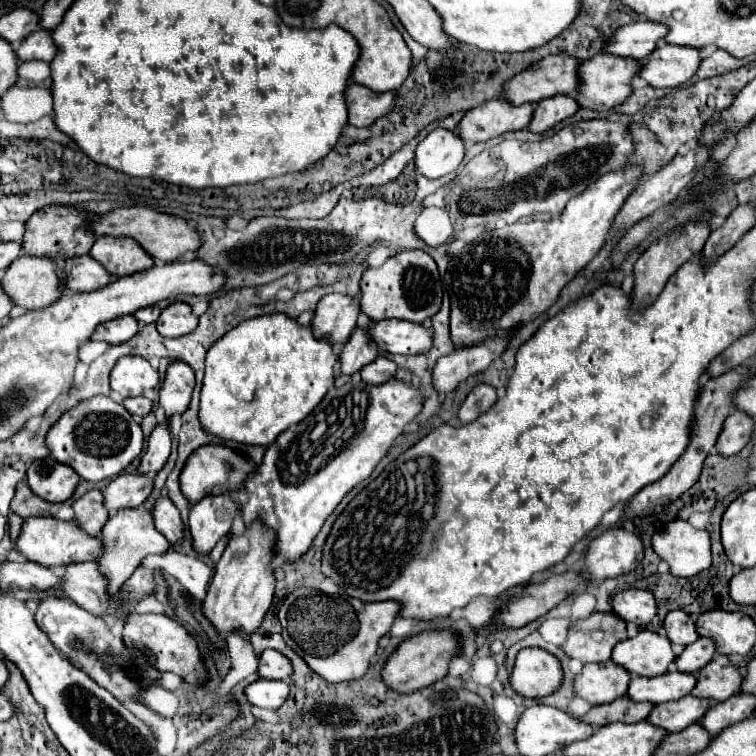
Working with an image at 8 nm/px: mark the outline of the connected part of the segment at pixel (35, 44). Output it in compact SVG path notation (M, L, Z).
M37 30L31 36L27 36L21 46L15 50L15 56L19 60L43 60L43 62L51 62L55 56L55 42L51 38L49 32L45 30Z

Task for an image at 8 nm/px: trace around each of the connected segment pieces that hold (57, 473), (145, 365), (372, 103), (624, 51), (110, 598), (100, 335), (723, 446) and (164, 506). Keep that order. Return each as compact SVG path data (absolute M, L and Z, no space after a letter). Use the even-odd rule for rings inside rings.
M53 456L35 460L27 470L27 478L31 490L39 498L53 504L67 502L81 482L79 474L73 468L67 468L67 464L57 462Z
M123 356L111 370L111 390L127 396L143 396L159 384L157 370L141 356Z
M351 82L349 88L345 90L345 104L347 104L347 110L349 110L347 124L355 126L355 128L367 128L379 116L391 112L393 102L395 102L393 92L375 94L373 90Z
M639 20L619 28L619 32L611 36L611 42L607 42L607 48L603 48L603 52L621 58L643 60L651 54L651 50L655 50L657 42L661 42L665 34L667 26L649 20Z
M97 562L69 564L63 576L63 590L67 596L97 616L113 616L119 612L123 598L119 592L109 592L107 578L97 570Z
M121 316L105 324L99 324L99 328L93 334L93 340L105 340L109 344L123 344L131 340L137 334L137 330L139 330L137 320L133 316Z
M735 408L735 412L725 420L725 426L719 434L719 440L717 440L717 446L715 446L719 450L719 454L721 456L739 454L753 434L753 424L755 422L749 414Z
M157 498L155 508L153 508L153 516L155 516L157 530L161 534L165 534L171 544L177 544L183 540L185 526L179 516L179 510L175 508L175 504L171 504L169 498Z

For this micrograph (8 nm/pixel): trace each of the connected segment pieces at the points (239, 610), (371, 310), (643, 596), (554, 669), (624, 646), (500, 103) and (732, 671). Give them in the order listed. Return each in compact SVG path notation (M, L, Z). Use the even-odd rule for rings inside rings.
M261 520L249 524L239 536L231 534L203 600L205 616L221 634L227 634L229 630L245 630L247 634L251 634L261 626L275 594L275 574L271 568L273 554L275 532L267 528Z
M403 250L391 258L387 258L387 262L379 268L369 268L363 274L361 280L361 310L373 320L409 320L409 322L425 322L427 318L431 318L433 314L439 312L441 308L441 280L439 280L439 272L435 266L435 260L423 252L423 250Z
M625 590L613 598L613 612L619 614L625 622L633 622L637 626L647 626L657 614L655 596L649 590Z
M525 648L517 654L511 674L515 692L527 698L543 698L553 694L563 682L563 668L559 660L541 648Z
M641 630L635 638L619 642L613 650L613 662L625 666L631 674L659 676L667 672L667 666L675 660L671 642L651 630Z
M495 98L465 112L459 122L459 138L463 142L487 142L495 136L527 128L531 116L531 104L511 106L505 98Z
M717 654L703 670L699 670L697 686L691 694L723 702L741 690L741 682L743 674L739 668L735 668L727 656Z

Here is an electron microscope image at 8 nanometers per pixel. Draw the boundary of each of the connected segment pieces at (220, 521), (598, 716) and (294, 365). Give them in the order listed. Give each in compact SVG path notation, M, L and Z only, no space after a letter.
M229 494L205 496L199 500L189 514L189 530L193 536L193 548L197 552L211 552L213 546L229 534L233 516L237 512L235 502Z
M627 696L625 698L617 698L609 704L601 704L601 706L593 706L585 716L581 716L579 720L591 724L593 728L611 724L611 722L625 722L625 724L633 724L633 722L641 722L649 716L649 712L653 710L653 704L647 702L633 702Z
M283 312L245 320L219 338L207 352L199 420L207 432L219 438L241 444L269 446L283 430L299 424L323 400L335 382L333 366L337 360L339 356L333 352L331 342L315 338L311 326L303 326Z

